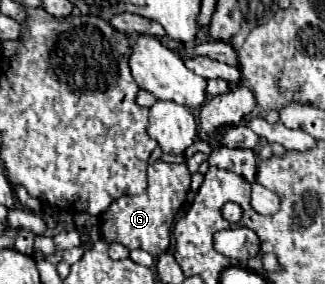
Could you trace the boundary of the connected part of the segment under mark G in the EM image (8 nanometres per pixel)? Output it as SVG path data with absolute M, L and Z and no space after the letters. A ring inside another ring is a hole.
M155 161L147 169L149 185L143 193L139 195L125 195L109 205L105 213L99 215L99 227L103 233L103 239L107 243L121 243L129 251L133 249L145 249L153 257L159 257L169 249L171 241L171 227L175 221L177 211L181 209L183 201L187 199L189 183L191 183L191 173L187 165L179 163L165 163L165 161Z

